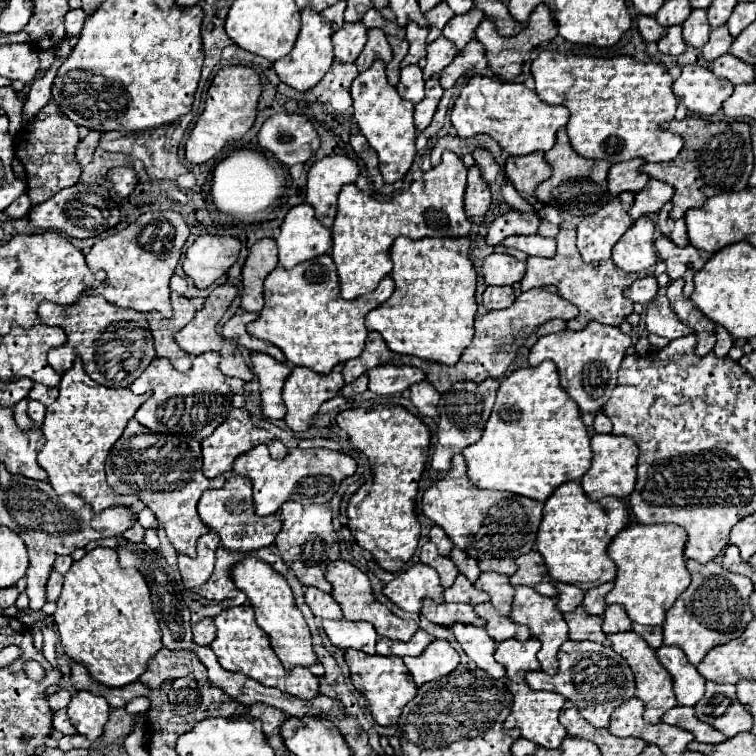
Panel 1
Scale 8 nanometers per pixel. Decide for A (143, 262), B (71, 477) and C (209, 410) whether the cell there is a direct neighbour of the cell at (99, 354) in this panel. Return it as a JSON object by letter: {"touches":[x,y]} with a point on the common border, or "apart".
{"A":{"touches":[112,303]},"B":{"touches":[90,376]},"C":{"touches":[142,372]}}

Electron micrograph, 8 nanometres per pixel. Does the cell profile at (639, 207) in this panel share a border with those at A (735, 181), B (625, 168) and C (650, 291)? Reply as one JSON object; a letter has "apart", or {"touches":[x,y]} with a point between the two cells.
{"A":{"touches":[666,183]},"B":{"touches":[643,187]},"C":"apart"}

